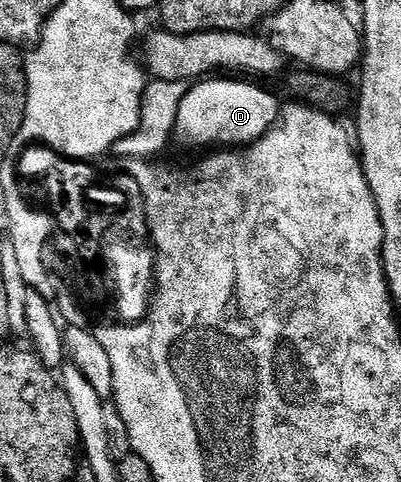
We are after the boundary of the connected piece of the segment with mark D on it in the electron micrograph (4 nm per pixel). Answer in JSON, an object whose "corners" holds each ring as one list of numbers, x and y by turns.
{"corners":[[205,79,194,84,183,99,183,107,179,107,176,140,185,145,244,147,260,139,277,122,279,104,267,90,245,81,248,80]]}

